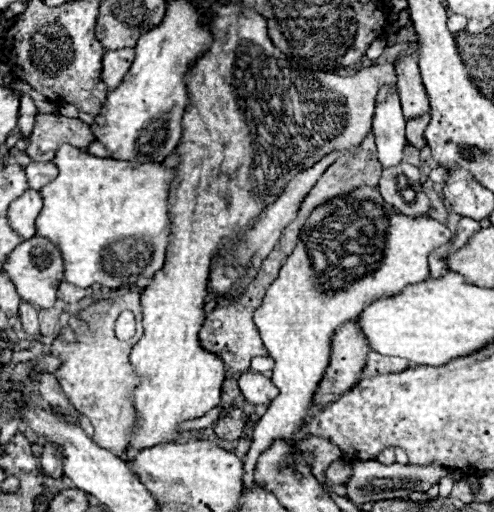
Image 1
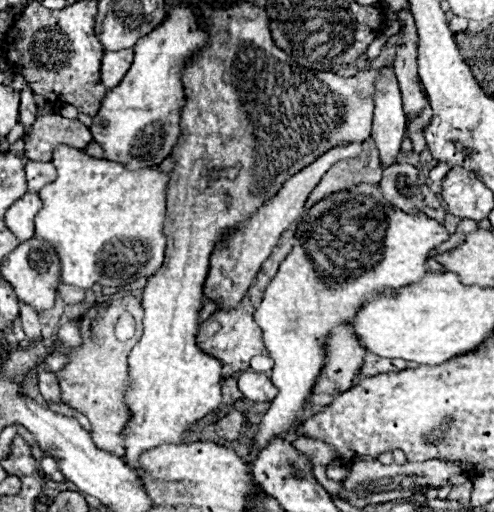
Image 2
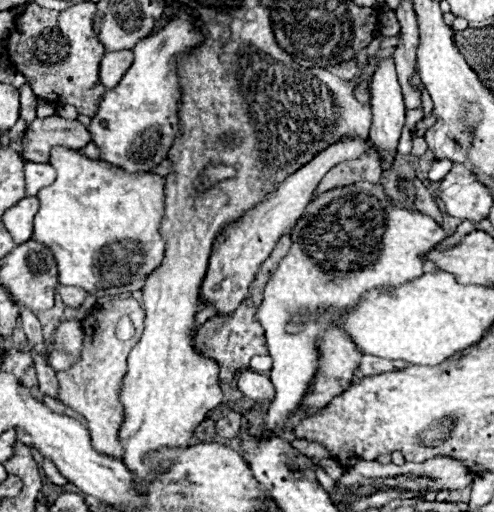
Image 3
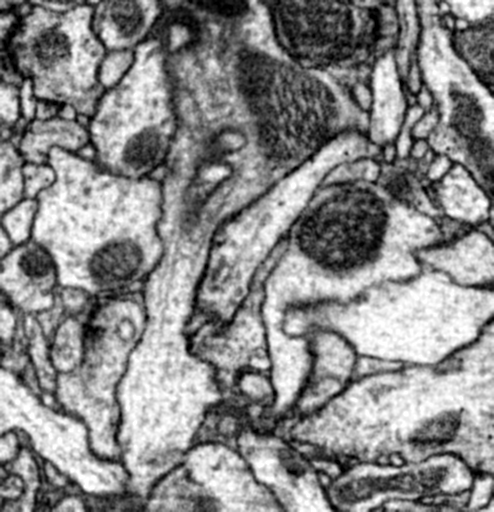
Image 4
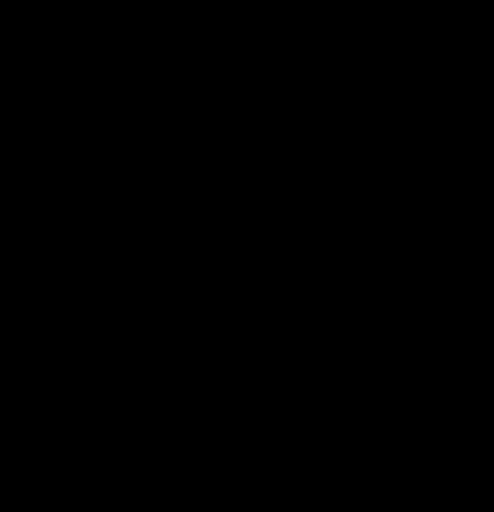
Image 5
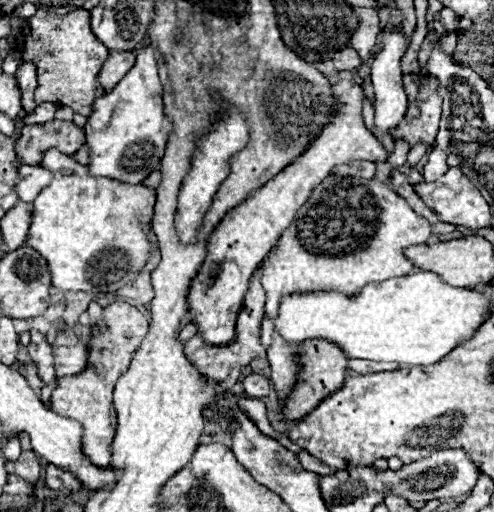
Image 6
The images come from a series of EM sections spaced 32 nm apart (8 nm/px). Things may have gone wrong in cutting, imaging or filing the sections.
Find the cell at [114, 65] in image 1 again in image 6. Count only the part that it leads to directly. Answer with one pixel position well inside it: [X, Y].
[119, 64]

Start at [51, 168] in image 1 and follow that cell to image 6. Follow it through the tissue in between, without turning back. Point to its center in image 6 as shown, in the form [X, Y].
[32, 179]

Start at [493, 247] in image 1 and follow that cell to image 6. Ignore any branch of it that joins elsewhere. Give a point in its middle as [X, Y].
[464, 262]

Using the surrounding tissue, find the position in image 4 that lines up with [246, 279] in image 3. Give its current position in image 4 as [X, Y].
[246, 279]

